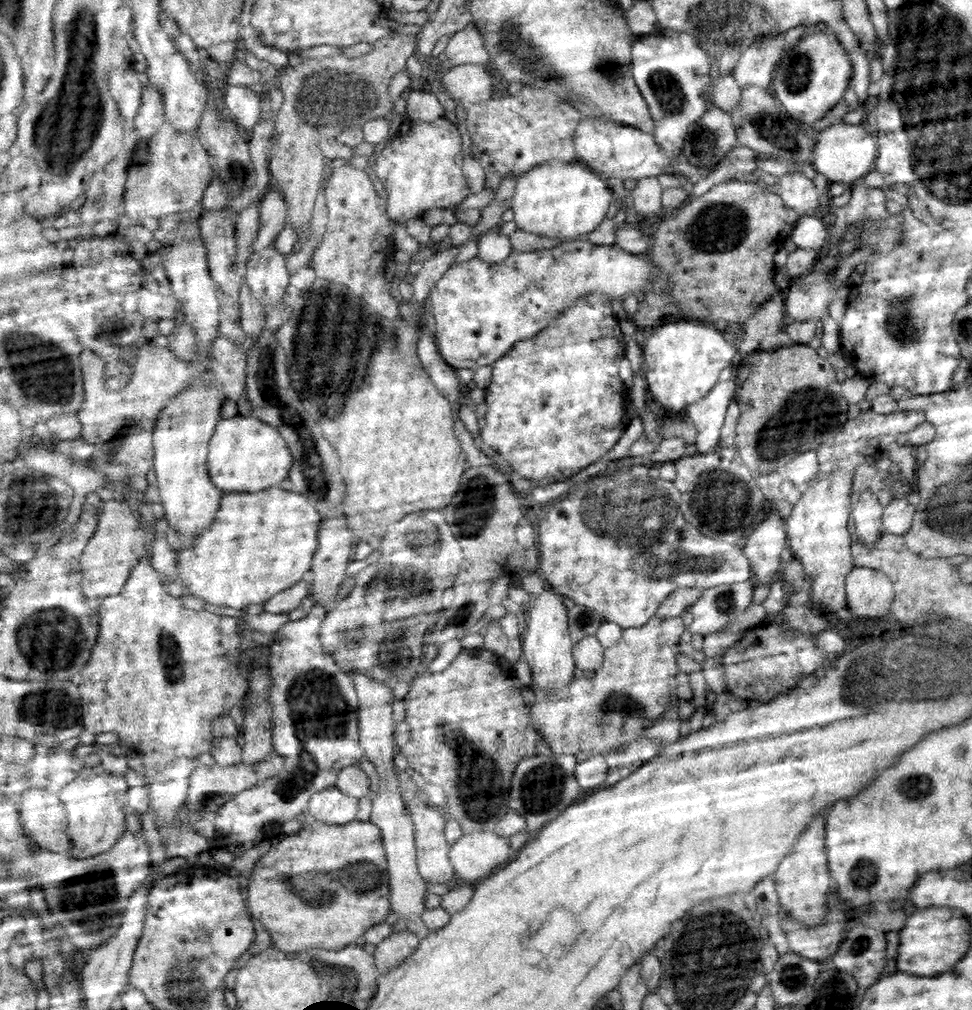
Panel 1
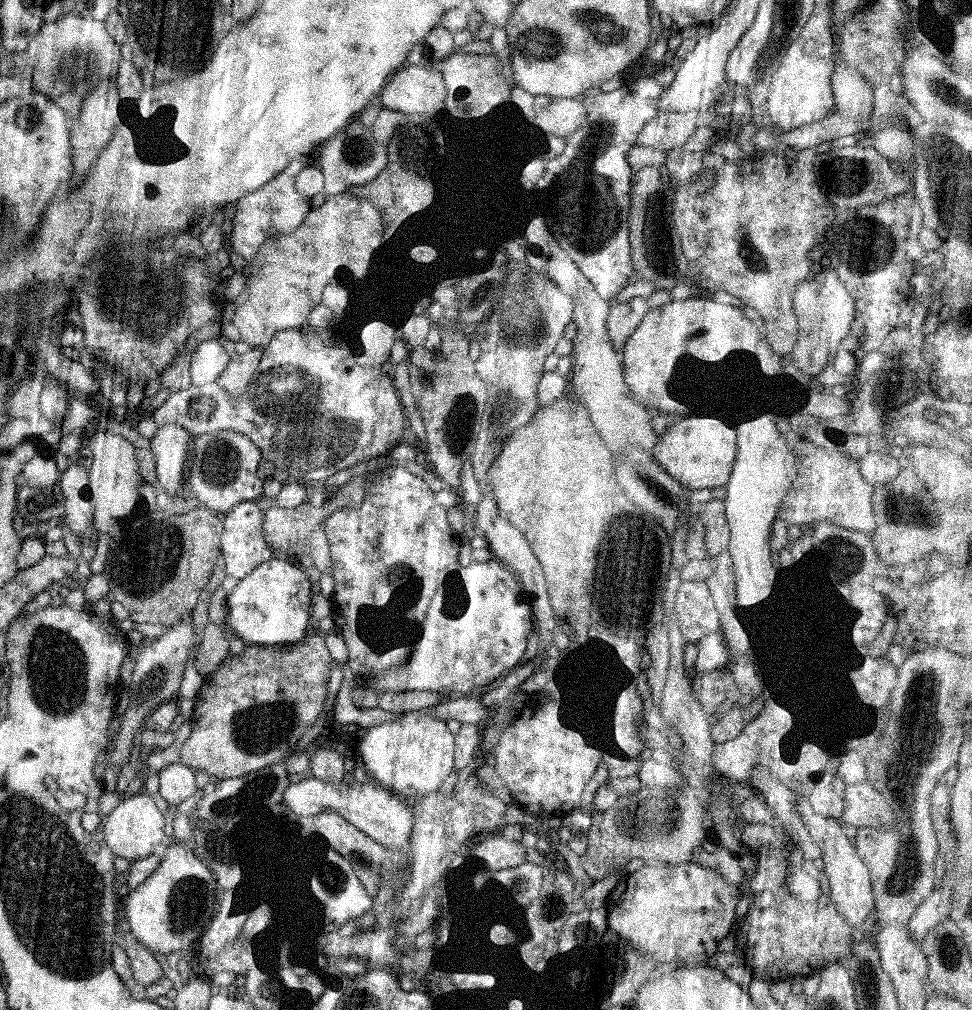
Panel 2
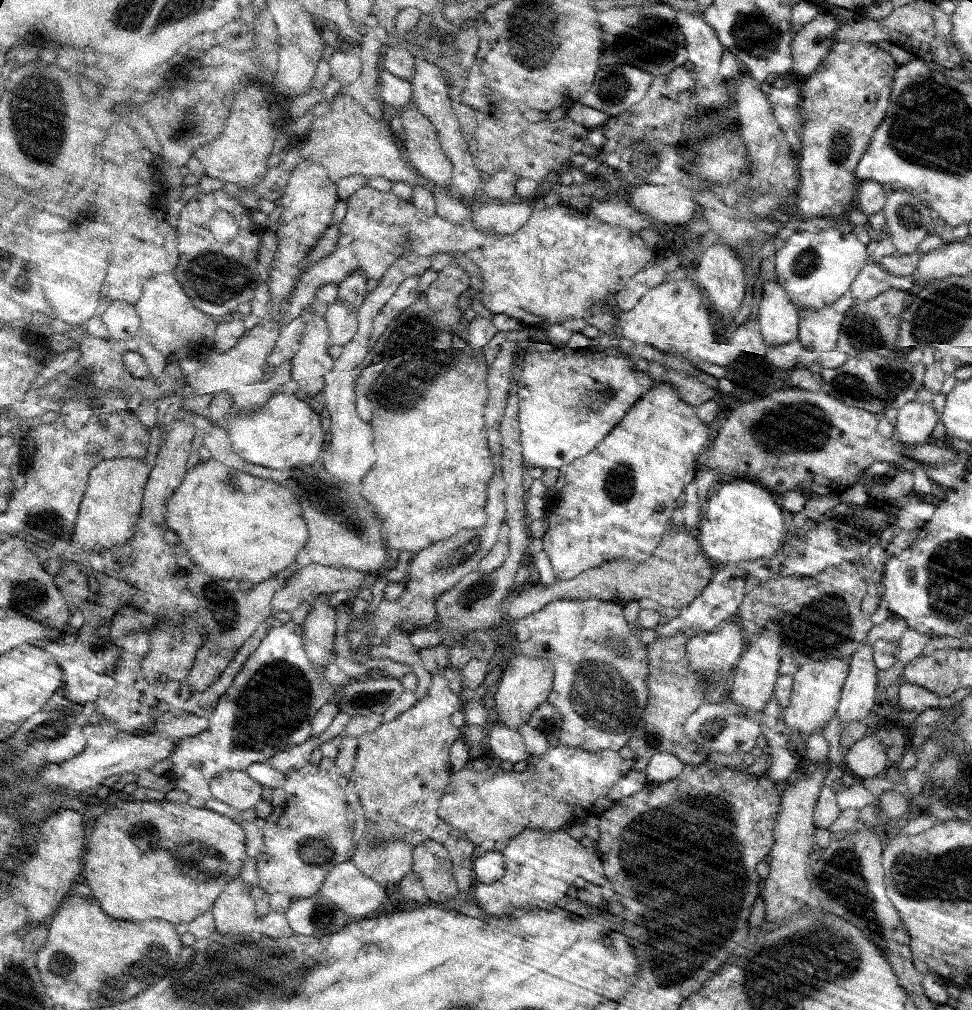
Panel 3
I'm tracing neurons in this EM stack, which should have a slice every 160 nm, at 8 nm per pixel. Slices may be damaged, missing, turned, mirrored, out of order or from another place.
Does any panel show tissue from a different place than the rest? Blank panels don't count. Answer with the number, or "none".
none

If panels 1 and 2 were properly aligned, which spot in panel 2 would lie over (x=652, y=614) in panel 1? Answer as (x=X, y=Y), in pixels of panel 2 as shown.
(x=271, y=340)

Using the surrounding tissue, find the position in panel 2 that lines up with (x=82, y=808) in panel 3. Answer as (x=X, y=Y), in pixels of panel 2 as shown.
(x=685, y=27)

